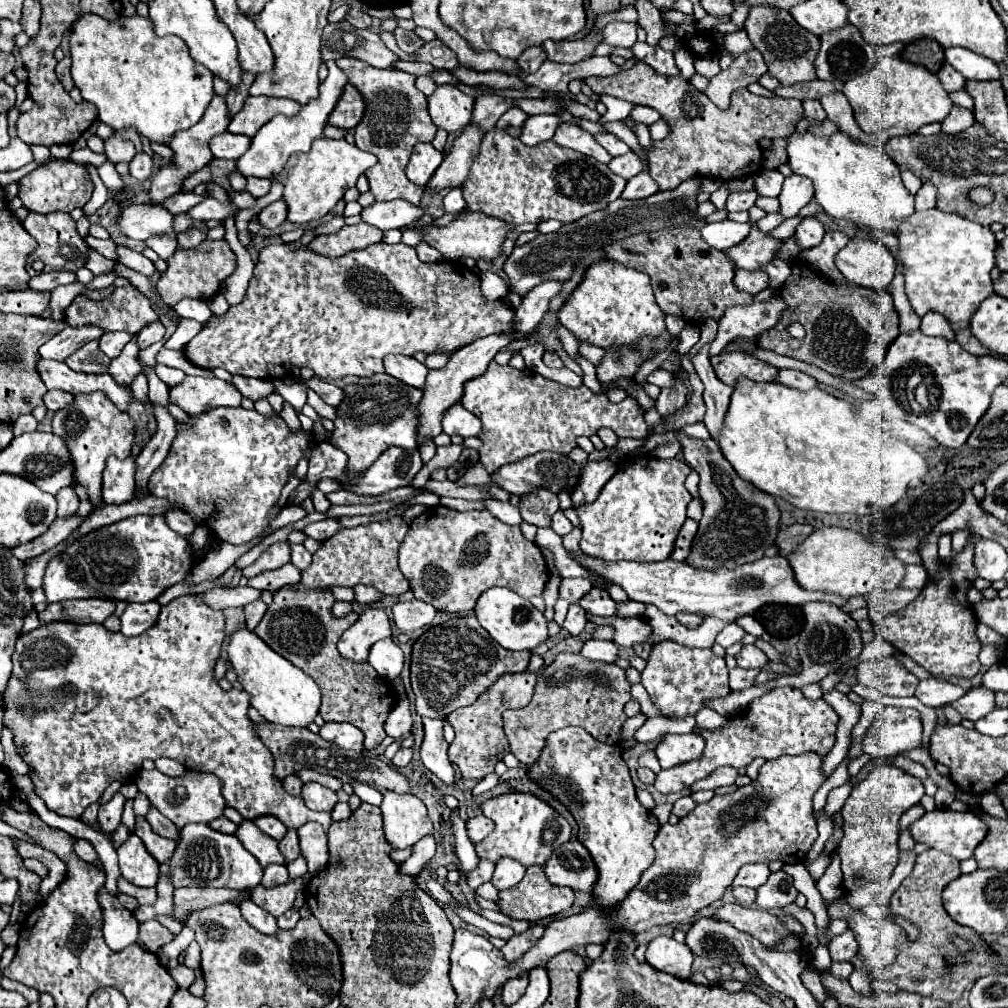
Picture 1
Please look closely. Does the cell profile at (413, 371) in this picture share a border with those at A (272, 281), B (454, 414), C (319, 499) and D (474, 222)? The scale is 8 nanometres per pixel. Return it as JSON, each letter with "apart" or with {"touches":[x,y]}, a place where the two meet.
{"A":{"touches":[393,353]},"B":"apart","C":"apart","D":"apart"}

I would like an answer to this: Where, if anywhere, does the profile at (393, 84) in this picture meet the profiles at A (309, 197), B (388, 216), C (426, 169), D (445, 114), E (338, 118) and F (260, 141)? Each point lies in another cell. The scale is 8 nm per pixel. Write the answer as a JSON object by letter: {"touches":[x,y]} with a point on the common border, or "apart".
{"A":{"touches":[368,152]},"B":{"touches":[398,198]},"C":{"touches":[407,164]},"D":{"touches":[430,115]},"E":{"touches":[363,110]},"F":{"touches":[342,71]}}

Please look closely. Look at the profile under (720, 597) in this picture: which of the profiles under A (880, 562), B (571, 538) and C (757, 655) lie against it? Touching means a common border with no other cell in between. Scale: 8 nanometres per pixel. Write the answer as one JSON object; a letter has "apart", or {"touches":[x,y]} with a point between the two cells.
{"A":{"touches":[810,589]},"B":{"touches":[573,551]},"C":"apart"}

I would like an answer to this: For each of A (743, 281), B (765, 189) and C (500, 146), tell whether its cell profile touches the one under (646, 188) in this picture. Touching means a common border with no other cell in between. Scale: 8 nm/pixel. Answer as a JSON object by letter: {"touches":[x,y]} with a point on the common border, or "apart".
{"A":"apart","B":"apart","C":{"touches":[623,188]}}

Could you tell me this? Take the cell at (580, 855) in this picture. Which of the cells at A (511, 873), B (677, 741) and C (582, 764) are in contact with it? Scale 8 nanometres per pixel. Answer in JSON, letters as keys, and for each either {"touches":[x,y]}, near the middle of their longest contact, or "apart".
{"A":"apart","B":"apart","C":{"touches":[593,859]}}

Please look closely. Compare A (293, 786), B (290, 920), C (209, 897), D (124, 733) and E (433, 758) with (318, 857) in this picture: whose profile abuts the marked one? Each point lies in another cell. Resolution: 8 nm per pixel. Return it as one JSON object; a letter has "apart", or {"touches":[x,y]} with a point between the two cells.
{"A":"apart","B":"apart","C":"apart","D":{"touches":[307,822]},"E":"apart"}

